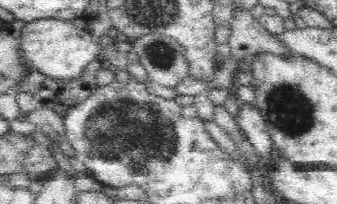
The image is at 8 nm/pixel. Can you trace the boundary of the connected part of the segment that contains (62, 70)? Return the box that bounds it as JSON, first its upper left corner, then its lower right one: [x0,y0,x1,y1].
[19,20,100,80]

